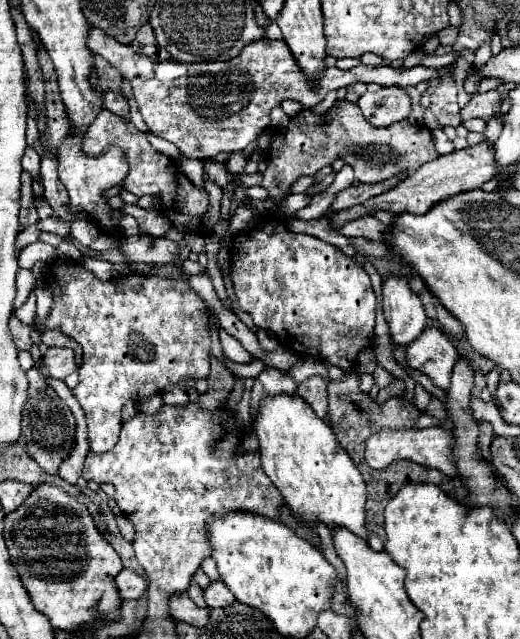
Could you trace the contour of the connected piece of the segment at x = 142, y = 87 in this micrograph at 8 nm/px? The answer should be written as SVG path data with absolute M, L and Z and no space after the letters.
M94 26L88 28L86 44L94 54L106 58L122 74L122 78L132 84L136 104L150 132L172 142L184 156L198 160L220 152L244 150L264 128L270 126L270 110L280 106L284 98L296 100L308 108L322 102L330 90L338 90L354 82L376 82L380 86L406 88L442 76L442 70L420 64L414 68L402 68L398 64L360 64L350 70L326 68L322 70L322 78L318 78L318 86L310 86L310 82L306 82L304 74L298 70L298 62L294 62L286 42L268 38L248 44L228 62L210 64L178 64L174 60L154 62L152 58L140 56L132 46L124 46L116 38L102 34L102 30Z

